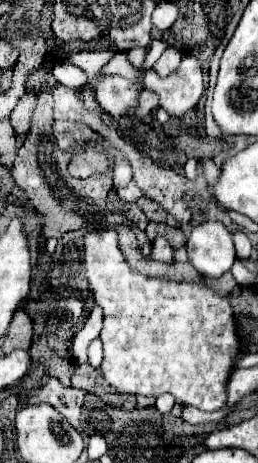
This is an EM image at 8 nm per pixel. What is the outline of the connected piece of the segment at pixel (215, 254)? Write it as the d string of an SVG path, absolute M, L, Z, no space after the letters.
M212 220L202 222L192 230L186 250L192 266L208 278L222 276L236 260L232 234L220 222Z

